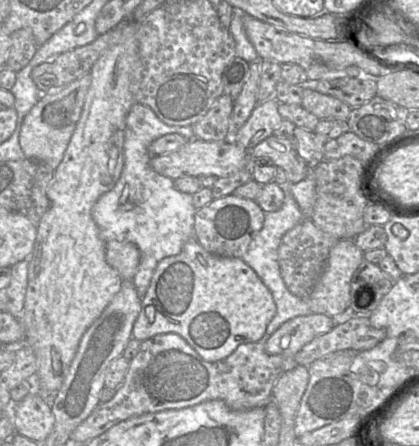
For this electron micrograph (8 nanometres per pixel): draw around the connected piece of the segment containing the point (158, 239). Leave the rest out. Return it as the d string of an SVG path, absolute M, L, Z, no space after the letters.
M133 104L126 117L122 173L113 189L103 194L91 211L105 242L127 241L138 247L140 263L132 281L141 299L148 290L158 262L179 254L184 244L194 237L196 209L192 195L177 190L172 179L158 174L150 166L149 145L167 134L179 134L187 140L195 138L191 126L167 125L148 106Z

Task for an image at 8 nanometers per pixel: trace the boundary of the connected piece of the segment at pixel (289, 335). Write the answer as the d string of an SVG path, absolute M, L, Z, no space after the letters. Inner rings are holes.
M311 313L295 317L276 330L265 342L265 351L270 355L292 356L298 353L315 337L326 334L335 326L332 317Z

